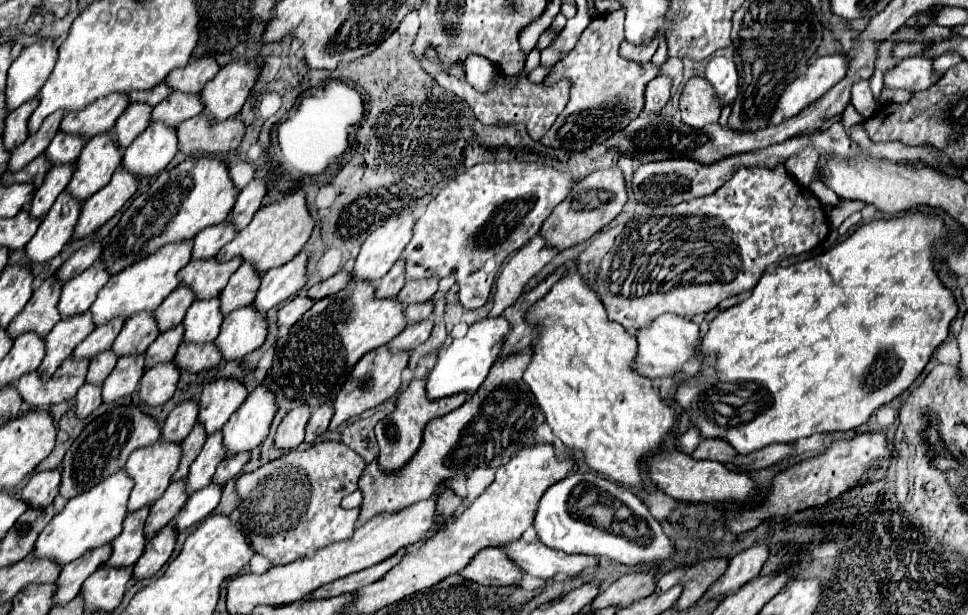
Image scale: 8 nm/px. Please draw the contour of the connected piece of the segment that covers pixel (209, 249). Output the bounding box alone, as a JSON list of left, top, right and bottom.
[191,222,235,260]

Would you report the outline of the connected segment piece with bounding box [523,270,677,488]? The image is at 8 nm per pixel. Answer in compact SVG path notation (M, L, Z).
M573 270L567 272L567 276L527 312L527 318L531 324L539 324L539 340L535 342L533 358L523 374L523 380L535 394L553 434L567 448L583 450L585 464L591 470L603 474L611 482L643 488L641 464L659 452L665 436L671 434L677 422L677 412L663 402L659 388L653 386L651 378L639 376L633 370L637 340L631 338L621 324L609 320L595 290L583 282L579 272Z

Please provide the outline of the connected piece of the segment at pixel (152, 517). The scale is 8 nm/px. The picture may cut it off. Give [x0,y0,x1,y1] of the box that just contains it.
[145,480,187,540]

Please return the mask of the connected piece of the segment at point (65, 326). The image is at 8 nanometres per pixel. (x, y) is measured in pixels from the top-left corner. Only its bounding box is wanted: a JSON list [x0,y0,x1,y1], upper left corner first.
[37,312,95,382]

